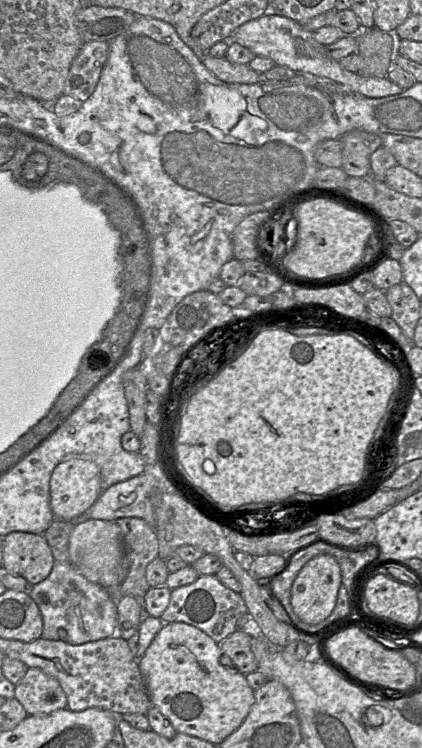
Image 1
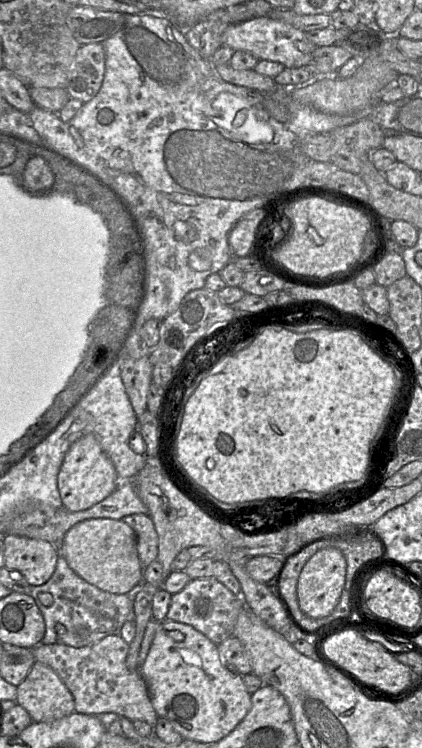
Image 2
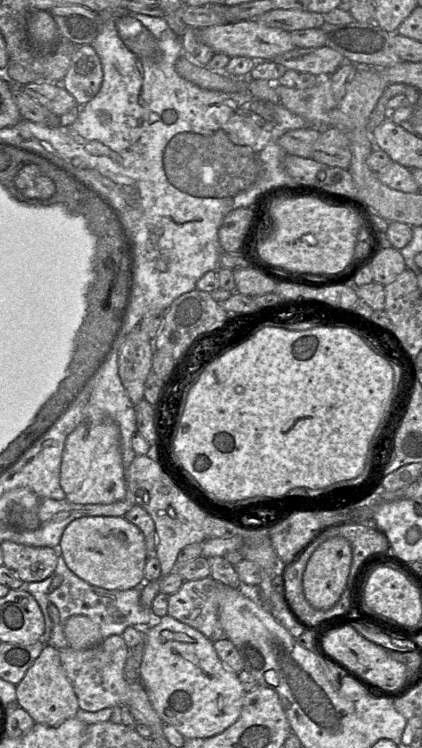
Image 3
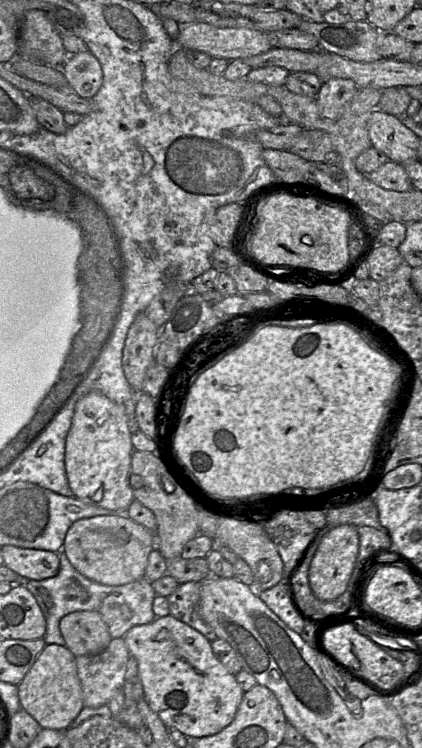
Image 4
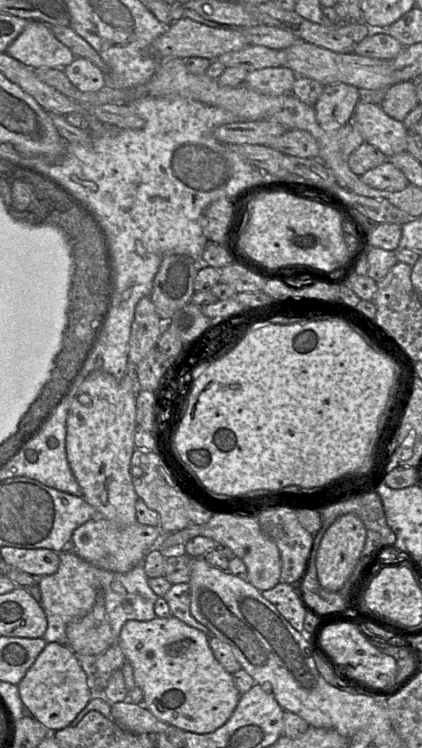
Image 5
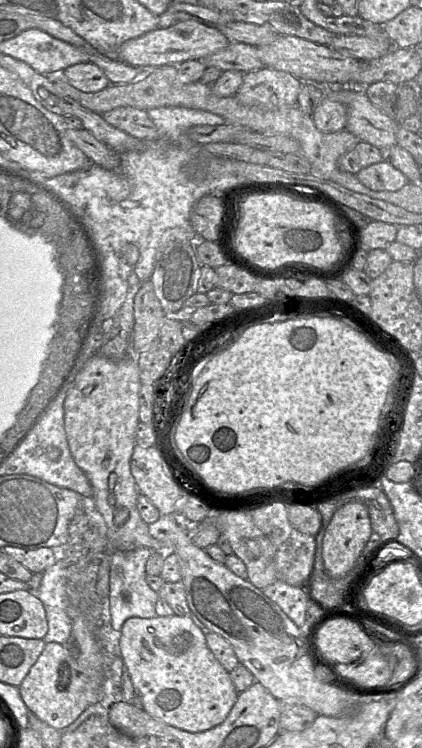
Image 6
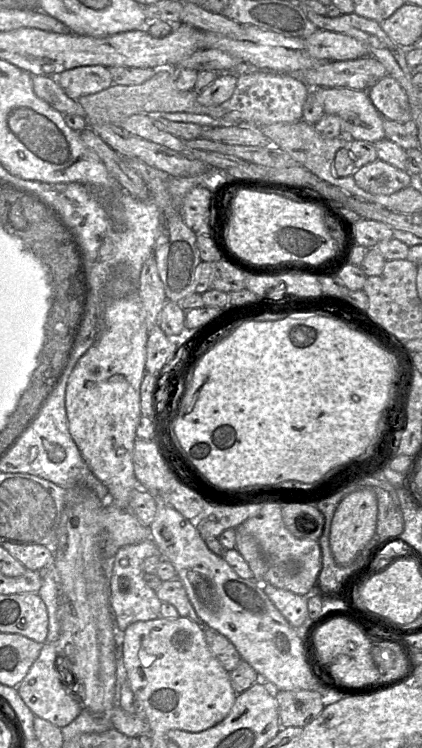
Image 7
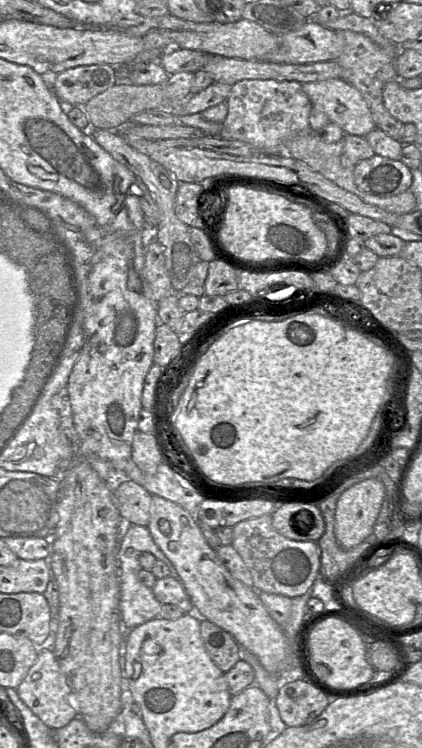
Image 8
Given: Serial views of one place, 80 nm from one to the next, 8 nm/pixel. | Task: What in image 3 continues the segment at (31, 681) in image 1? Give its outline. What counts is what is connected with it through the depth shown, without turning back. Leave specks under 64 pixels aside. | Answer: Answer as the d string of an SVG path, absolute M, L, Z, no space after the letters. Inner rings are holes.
M51 645L44 646L40 656L16 685L16 695L18 705L35 723L47 726L59 726L67 719L76 717L80 709L74 689L61 665L60 651Z

